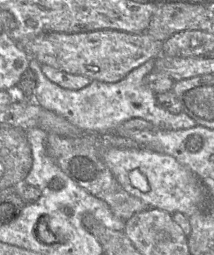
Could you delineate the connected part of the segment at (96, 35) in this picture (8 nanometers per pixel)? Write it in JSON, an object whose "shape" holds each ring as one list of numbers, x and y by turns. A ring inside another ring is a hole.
{"shape":[[112,29,78,33,42,33,25,44,25,50,41,64,50,65,70,74,86,76,91,80,114,83,133,69,162,54,164,41,144,33,128,33]]}

